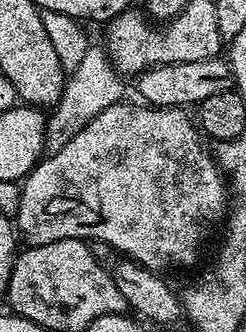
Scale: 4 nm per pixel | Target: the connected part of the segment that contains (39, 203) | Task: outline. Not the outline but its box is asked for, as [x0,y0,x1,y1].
[17,101,229,272]

